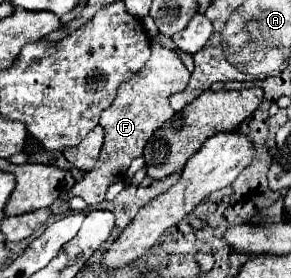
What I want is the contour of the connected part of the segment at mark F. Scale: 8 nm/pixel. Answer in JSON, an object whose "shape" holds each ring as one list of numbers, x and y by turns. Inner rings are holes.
{"shape":[[146,16,142,24,144,24,144,30,146,30,146,34,150,38,150,44,152,44,150,46,152,56,144,64,144,68,134,74,134,78,120,84,114,106,106,108,100,114,100,124,104,126,104,144,102,144,102,150,100,150,100,158,96,160,94,168,90,172,86,172,86,176,80,182,76,182,72,186,72,190,68,190,60,196,62,200,70,200,74,196,80,196,90,206,102,202,108,186,118,182,118,180,126,180,126,172,128,172,132,160,142,154,150,136,166,120,170,120,174,116,174,110,172,110,168,98,174,92,180,92,180,90,186,88,186,84,190,80,190,72,186,70,186,66,182,64,182,60,176,56,174,50,168,50,168,48,164,48,156,42,158,28,156,28,154,20,150,16]]}

